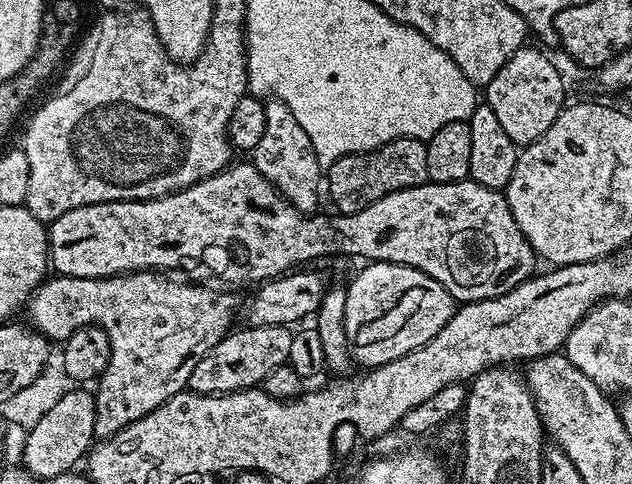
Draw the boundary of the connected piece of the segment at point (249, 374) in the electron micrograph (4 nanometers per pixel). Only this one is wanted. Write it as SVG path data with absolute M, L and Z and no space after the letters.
M243 325L243 330L231 329L220 344L216 344L196 364L190 377L189 389L195 394L231 394L237 390L252 390L261 387L262 381L277 366L284 366L290 360L290 340L292 330L289 326Z

